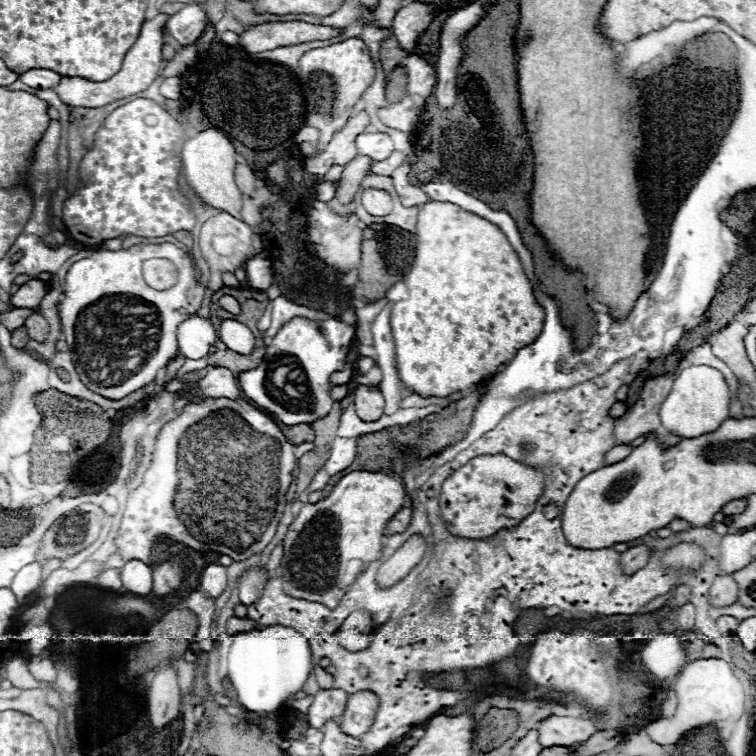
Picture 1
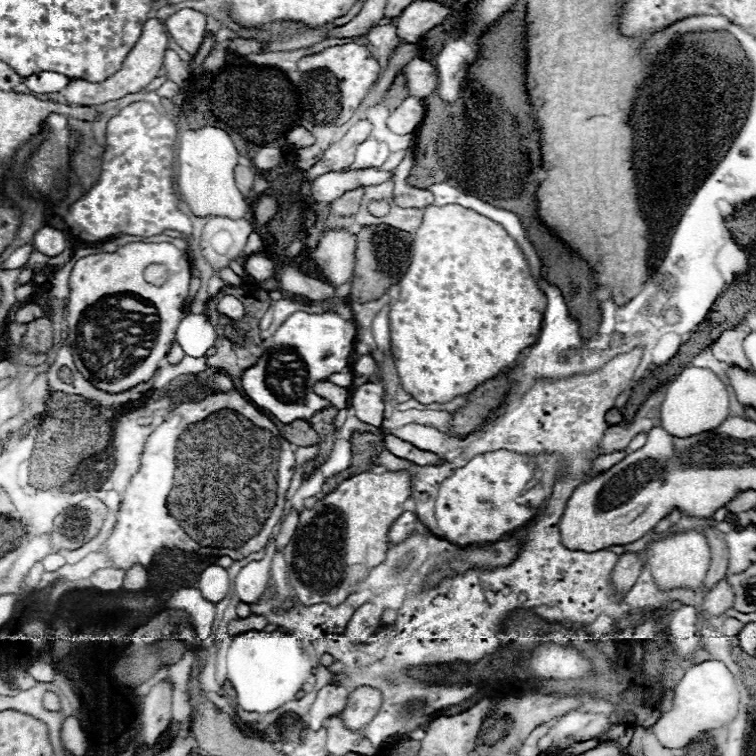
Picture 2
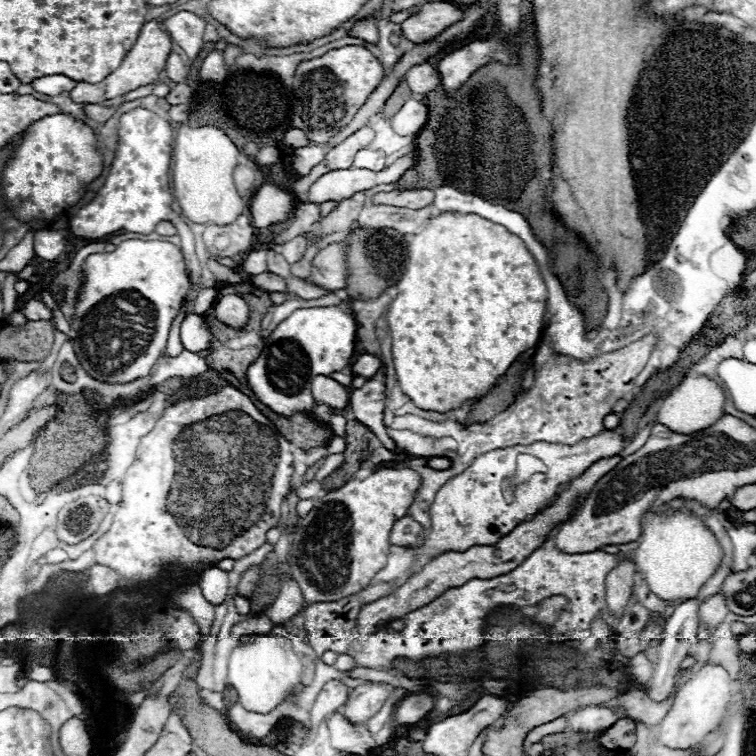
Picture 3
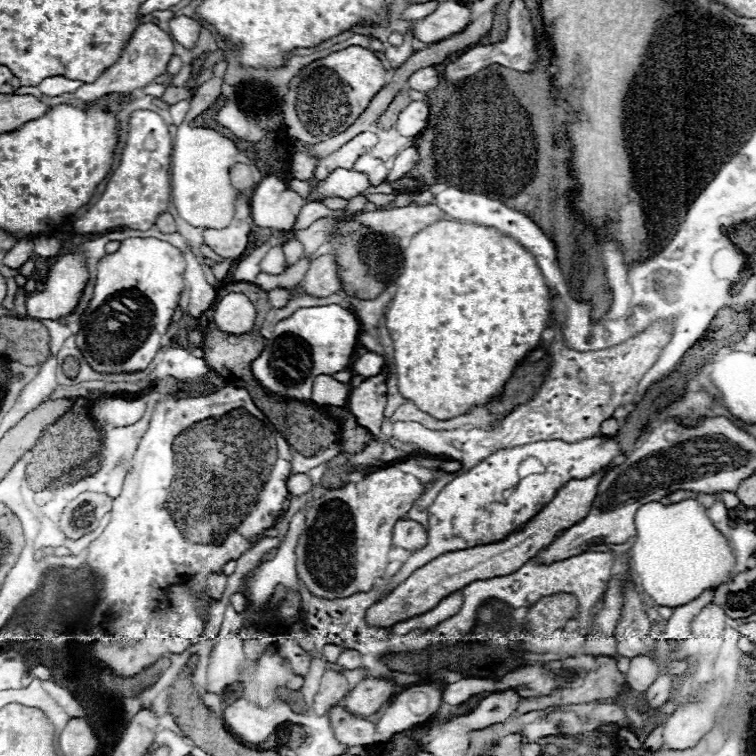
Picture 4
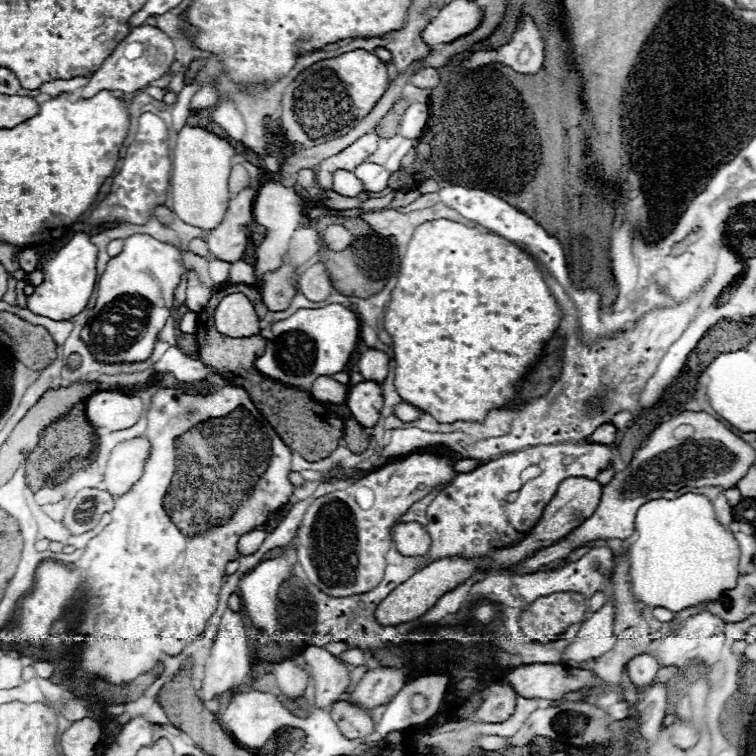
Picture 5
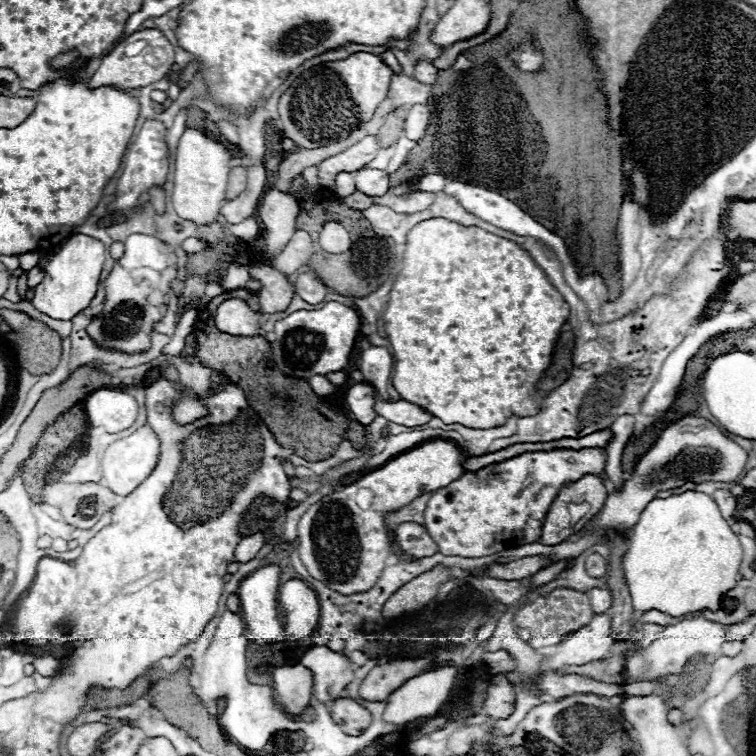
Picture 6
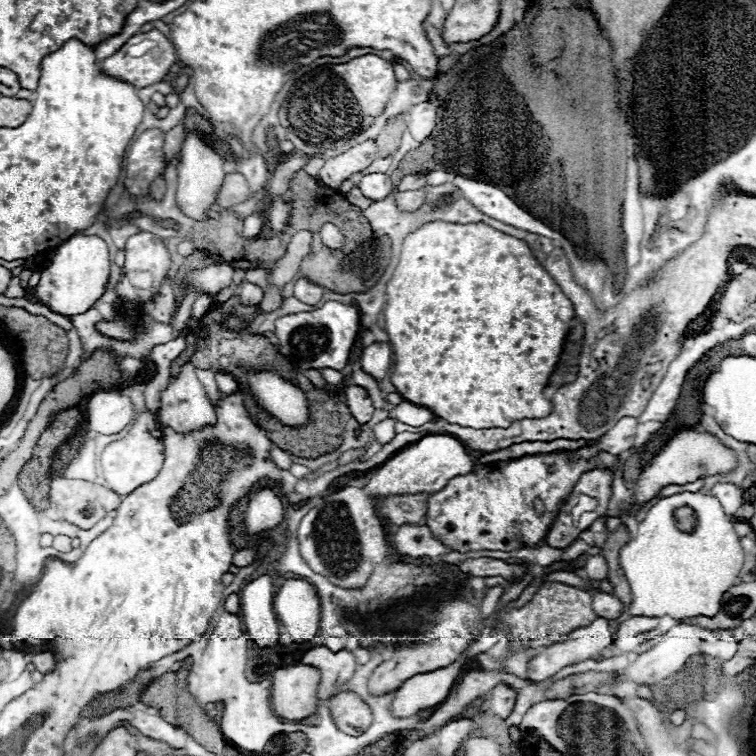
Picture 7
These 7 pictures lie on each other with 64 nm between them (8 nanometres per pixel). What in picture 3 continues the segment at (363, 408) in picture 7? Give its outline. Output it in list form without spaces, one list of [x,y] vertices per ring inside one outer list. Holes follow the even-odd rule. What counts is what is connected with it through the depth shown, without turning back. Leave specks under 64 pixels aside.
[[[378,372],[376,376],[368,378],[362,388],[352,390],[350,406],[352,406],[352,412],[354,412],[356,420],[362,422],[364,426],[368,426],[388,450],[398,454],[400,448],[388,436],[386,426],[382,422],[382,416],[384,416],[384,388],[386,388],[384,380],[386,380],[384,372]]]

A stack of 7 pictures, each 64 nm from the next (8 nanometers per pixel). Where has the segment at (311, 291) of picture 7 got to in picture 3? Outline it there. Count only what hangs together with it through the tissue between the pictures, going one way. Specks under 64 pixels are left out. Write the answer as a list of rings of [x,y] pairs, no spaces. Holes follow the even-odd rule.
[[[346,242],[328,244],[312,260],[310,280],[326,290],[346,288],[346,274]]]

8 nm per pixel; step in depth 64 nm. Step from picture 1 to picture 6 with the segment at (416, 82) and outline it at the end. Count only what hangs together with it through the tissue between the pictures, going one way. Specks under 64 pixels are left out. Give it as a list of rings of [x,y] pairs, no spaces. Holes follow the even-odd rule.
[[[420,62],[414,70],[414,80],[418,80],[420,84],[428,84],[432,86],[436,82],[436,68],[432,66],[432,62]]]

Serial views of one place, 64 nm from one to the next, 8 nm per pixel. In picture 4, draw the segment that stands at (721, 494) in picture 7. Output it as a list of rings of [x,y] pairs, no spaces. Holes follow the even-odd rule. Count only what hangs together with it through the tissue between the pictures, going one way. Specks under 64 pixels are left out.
[[[718,500],[718,502],[708,510],[708,516],[710,516],[712,524],[722,532],[722,536],[726,536],[726,540],[730,542],[730,526],[728,526],[730,518],[728,518],[728,510],[726,510],[726,506]]]

